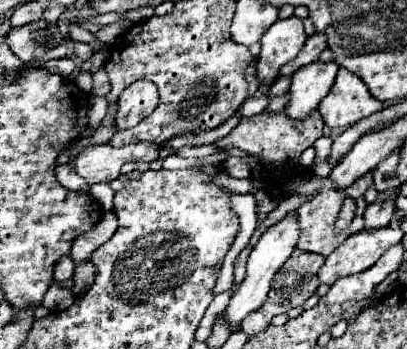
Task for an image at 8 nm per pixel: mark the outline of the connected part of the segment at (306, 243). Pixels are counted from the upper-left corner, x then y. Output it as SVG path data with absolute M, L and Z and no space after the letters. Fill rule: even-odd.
M372 172L364 174L362 178L358 178L358 180L356 180L350 188L346 188L344 192L338 192L338 190L332 186L330 178L320 180L318 176L312 176L310 180L302 180L302 182L300 182L298 194L316 194L316 196L298 208L298 222L300 222L300 240L298 240L298 248L304 250L304 252L314 252L314 254L328 256L328 254L330 254L332 250L336 250L338 244L342 244L350 234L360 232L360 230L364 228L362 214L364 214L364 208L366 208L366 202L364 202L364 198L362 198L362 194L366 192L368 186L372 186ZM346 198L352 198L352 200L356 202L354 220L352 220L352 224L350 224L346 230L336 232L336 230L334 230L334 222L338 220L338 212L342 210Z

